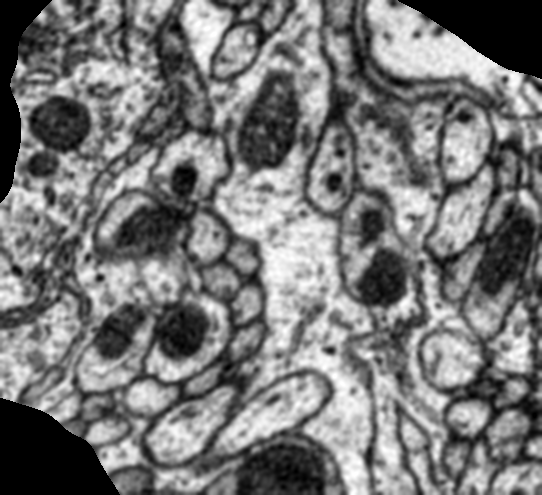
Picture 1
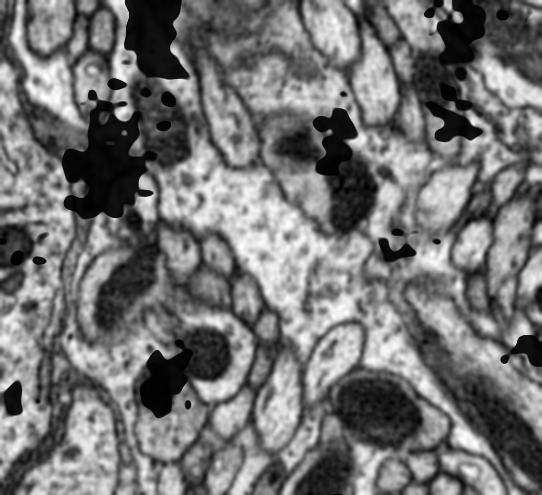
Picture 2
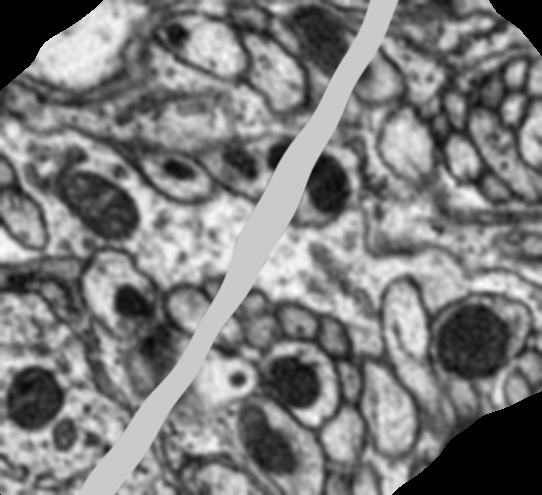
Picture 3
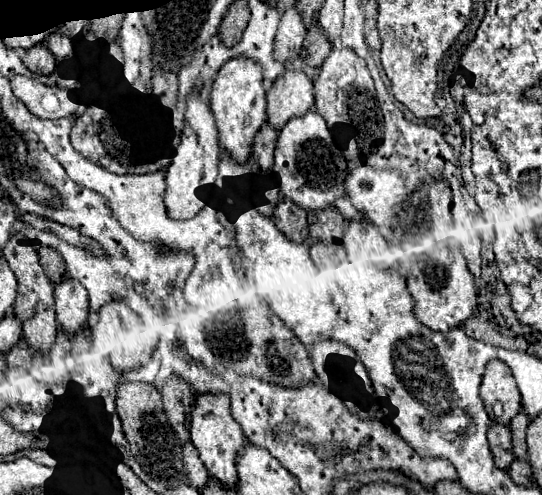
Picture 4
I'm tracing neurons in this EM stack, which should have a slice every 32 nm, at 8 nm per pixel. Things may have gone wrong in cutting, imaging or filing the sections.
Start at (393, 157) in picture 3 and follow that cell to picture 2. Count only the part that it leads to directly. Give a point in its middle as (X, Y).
(443, 199)

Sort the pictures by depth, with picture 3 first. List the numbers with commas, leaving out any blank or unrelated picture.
3, 4, 1, 2

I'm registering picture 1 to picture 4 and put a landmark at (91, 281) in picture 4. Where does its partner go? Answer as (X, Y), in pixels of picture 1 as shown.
(433, 416)

